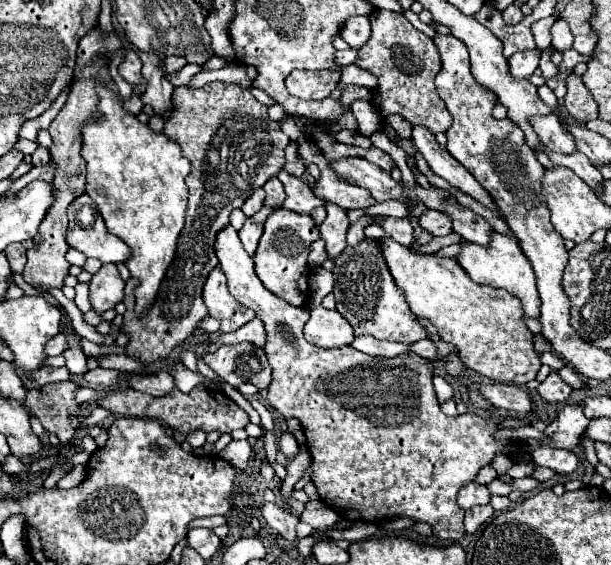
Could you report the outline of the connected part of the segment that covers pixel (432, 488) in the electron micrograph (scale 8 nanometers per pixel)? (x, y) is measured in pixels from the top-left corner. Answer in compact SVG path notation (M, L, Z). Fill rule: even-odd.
M226 227L224 231L218 233L218 239L216 239L216 255L218 255L218 261L220 261L220 267L224 271L224 275L228 277L228 287L230 287L230 293L240 301L244 303L246 307L250 307L256 317L260 317L266 325L266 357L268 357L268 363L272 367L272 383L268 385L268 401L270 405L284 417L284 419L298 419L300 425L302 425L302 431L306 435L306 447L310 449L310 455L312 455L312 483L316 485L318 489L318 495L324 503L328 503L330 507L334 507L334 511L340 515L340 519L348 519L348 521L376 521L376 519L390 519L390 517L412 517L416 521L424 521L424 523L430 523L434 527L434 535L442 541L460 541L464 537L464 513L462 509L458 509L456 505L456 495L460 491L460 487L464 487L468 481L472 481L476 477L476 473L490 465L492 457L498 453L498 451L504 451L506 455L520 455L524 451L524 445L518 443L518 441L496 441L494 439L494 433L498 431L498 425L492 423L490 419L486 417L480 417L476 413L464 413L464 415L458 415L458 417L448 417L442 413L440 409L440 403L436 399L436 393L434 393L434 385L432 385L432 377L434 377L434 365L428 361L428 359L422 359L418 357L416 353L406 353L406 355L398 355L398 357L372 357L372 355L366 355L366 353L360 353L356 351L354 347L338 347L338 349L320 349L320 347L314 347L310 345L306 339L304 339L304 325L306 321L310 319L310 309L308 307L294 307L290 303L286 303L284 299L276 297L274 293L270 293L264 283L258 279L256 271L254 271L254 263L252 263L252 257L244 251L240 239L238 239L238 231L234 227Z

